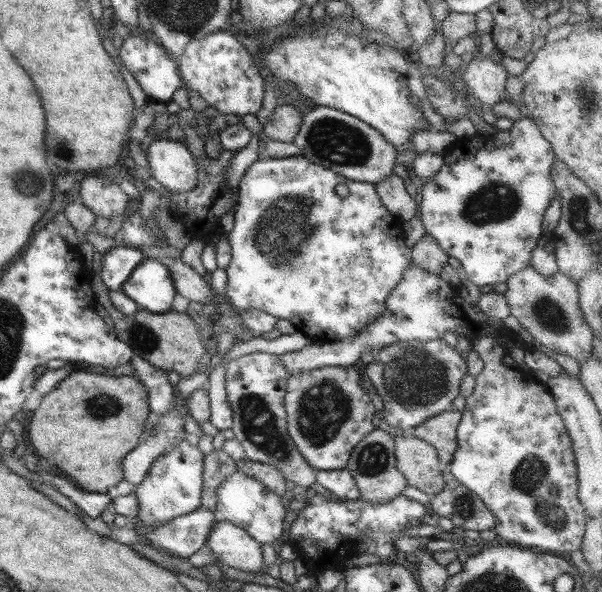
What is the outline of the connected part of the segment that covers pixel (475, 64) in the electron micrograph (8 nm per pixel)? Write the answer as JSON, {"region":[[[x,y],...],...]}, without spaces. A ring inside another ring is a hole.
{"region":[[[490,48],[480,50],[474,59],[464,66],[463,80],[482,107],[488,111],[496,103],[506,99],[506,78],[509,73],[497,61],[497,54]]]}

